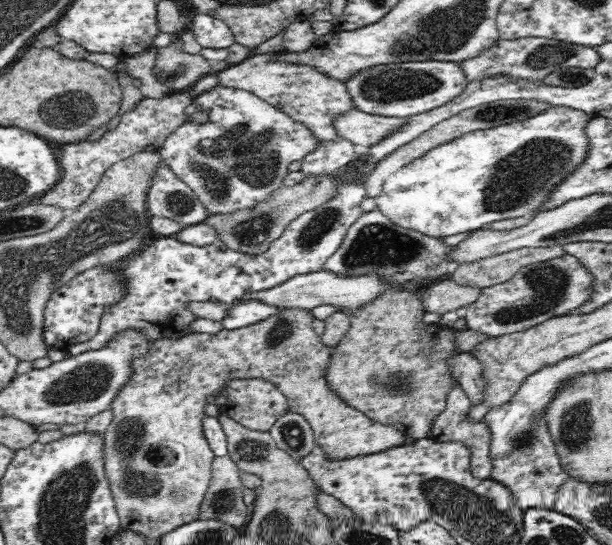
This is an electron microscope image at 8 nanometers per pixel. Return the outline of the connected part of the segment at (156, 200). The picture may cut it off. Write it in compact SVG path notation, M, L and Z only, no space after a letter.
M164 163L152 177L147 195L147 211L149 216L170 218L185 227L203 223L209 216L198 196Z

